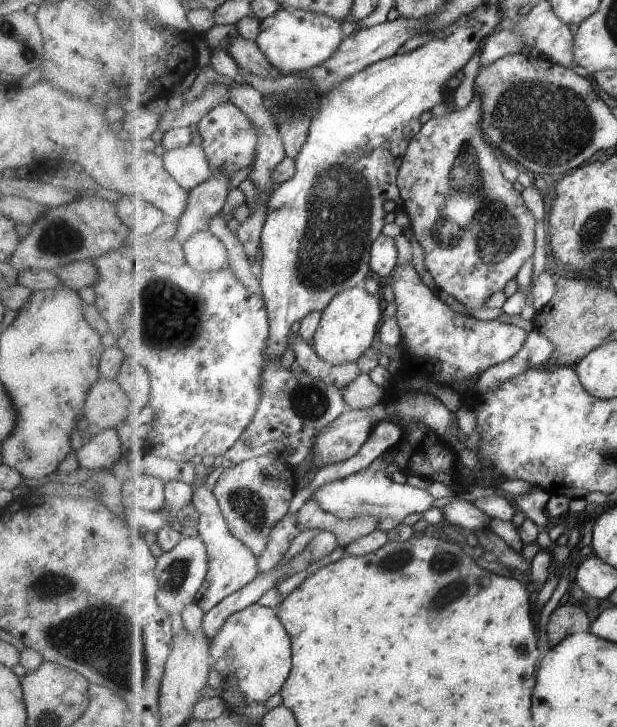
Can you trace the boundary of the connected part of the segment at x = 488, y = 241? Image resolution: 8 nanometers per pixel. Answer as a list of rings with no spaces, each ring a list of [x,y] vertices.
[[[474,93],[471,101],[464,109],[453,110],[448,114],[437,118],[430,118],[418,132],[417,136],[411,139],[410,146],[407,147],[406,155],[403,157],[403,164],[399,171],[398,184],[402,192],[403,202],[405,206],[403,211],[409,216],[409,228],[415,234],[422,248],[424,249],[424,264],[426,270],[432,275],[438,289],[450,294],[457,301],[465,306],[471,306],[473,309],[485,307],[485,304],[495,293],[505,290],[507,282],[515,279],[522,270],[523,266],[533,256],[535,252],[535,218],[531,214],[531,210],[525,206],[523,196],[515,188],[512,182],[505,178],[503,170],[501,170],[501,162],[503,160],[497,158],[495,150],[491,148],[491,144],[486,140],[486,133],[483,132],[483,96]]]

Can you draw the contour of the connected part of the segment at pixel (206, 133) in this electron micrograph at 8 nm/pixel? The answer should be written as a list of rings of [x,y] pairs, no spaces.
[[[227,102],[215,106],[207,116],[203,116],[197,127],[202,137],[201,146],[207,153],[212,170],[227,168],[232,176],[235,172],[255,164],[259,140],[262,137],[259,136],[259,128],[255,128],[255,120],[251,120],[251,116],[247,116],[236,104]]]

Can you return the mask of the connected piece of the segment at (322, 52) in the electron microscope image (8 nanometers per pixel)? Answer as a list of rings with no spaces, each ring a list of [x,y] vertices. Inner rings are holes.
[[[282,7],[274,15],[261,21],[261,34],[256,43],[263,50],[278,74],[305,74],[323,64],[338,51],[345,40],[343,24],[331,16],[308,10]]]

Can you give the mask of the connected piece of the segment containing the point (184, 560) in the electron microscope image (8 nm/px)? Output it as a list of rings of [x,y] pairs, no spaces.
[[[200,535],[195,538],[183,537],[183,540],[169,552],[158,552],[158,563],[155,572],[159,580],[157,600],[163,610],[169,614],[180,614],[189,606],[196,603],[201,585],[205,582],[209,566],[209,552]]]

